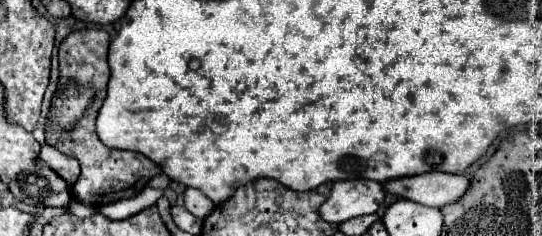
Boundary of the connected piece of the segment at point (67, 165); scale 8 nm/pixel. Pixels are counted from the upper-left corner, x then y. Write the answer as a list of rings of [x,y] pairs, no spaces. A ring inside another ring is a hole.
[[[43,144],[39,158],[41,158],[43,162],[47,162],[47,164],[69,184],[69,188],[71,188],[73,182],[79,178],[79,162],[75,162],[73,156],[67,156],[67,154],[59,152],[55,146]]]

